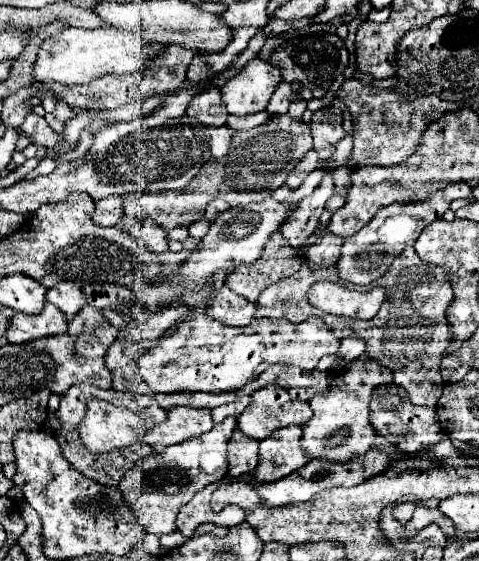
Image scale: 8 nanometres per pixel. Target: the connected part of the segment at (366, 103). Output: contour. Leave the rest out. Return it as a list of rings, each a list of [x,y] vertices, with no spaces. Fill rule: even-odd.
[[[347,78],[341,88],[343,102],[353,116],[353,162],[355,164],[389,164],[385,148],[393,148],[393,164],[403,162],[409,152],[417,150],[423,130],[442,116],[437,112],[437,96],[421,96],[407,100],[395,90],[377,88],[371,84],[361,84],[357,78]],[[367,136],[367,138],[361,138]]]

